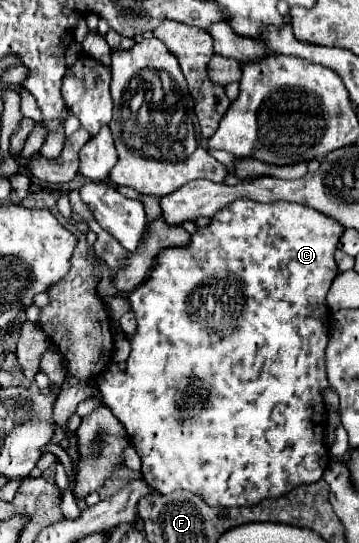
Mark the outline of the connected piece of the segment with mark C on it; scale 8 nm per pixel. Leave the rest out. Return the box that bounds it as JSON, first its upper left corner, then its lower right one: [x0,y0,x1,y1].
[97,199,343,507]

